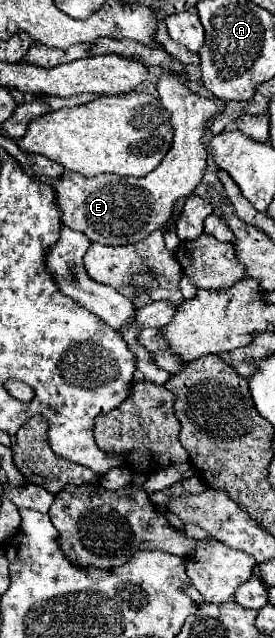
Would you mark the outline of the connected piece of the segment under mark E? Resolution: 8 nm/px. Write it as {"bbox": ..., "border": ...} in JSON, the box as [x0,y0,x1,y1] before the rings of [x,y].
{"bbox":[54,70,216,246],"border":[[[170,70],[162,72],[156,88],[162,106],[170,112],[170,124],[174,128],[172,148],[158,168],[142,178],[118,174],[98,174],[94,178],[86,178],[76,172],[66,172],[62,180],[54,182],[58,206],[62,208],[62,222],[86,234],[90,242],[122,246],[146,240],[154,230],[166,226],[174,200],[194,194],[196,186],[202,182],[208,158],[206,144],[202,140],[204,126],[216,114],[216,104],[204,96],[192,94]]]}

